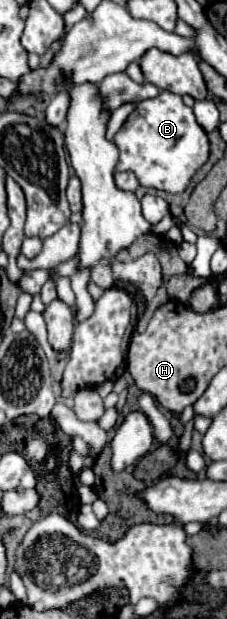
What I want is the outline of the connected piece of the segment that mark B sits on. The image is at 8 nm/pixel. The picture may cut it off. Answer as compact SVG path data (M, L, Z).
M167 90L153 100L143 100L133 110L117 132L115 144L119 146L119 172L131 170L143 186L169 194L183 194L191 178L209 158L209 140L197 124L193 110L183 104L181 96Z

